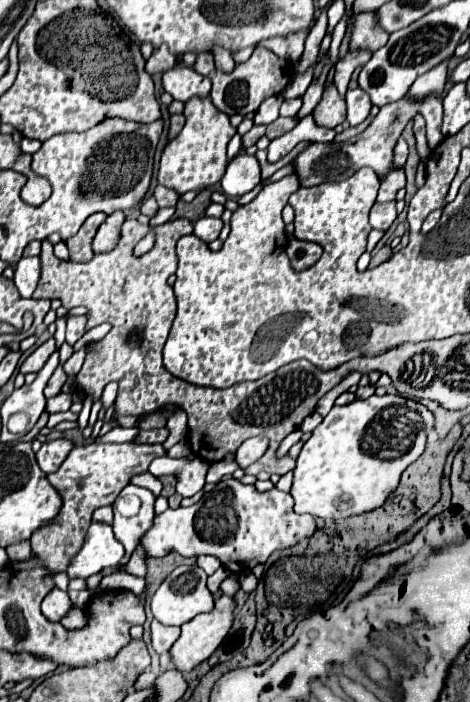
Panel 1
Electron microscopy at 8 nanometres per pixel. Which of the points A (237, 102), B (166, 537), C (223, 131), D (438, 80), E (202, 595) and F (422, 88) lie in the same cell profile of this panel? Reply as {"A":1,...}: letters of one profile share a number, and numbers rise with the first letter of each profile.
{"A":1,"B":2,"C":3,"D":4,"E":5,"F":4}

